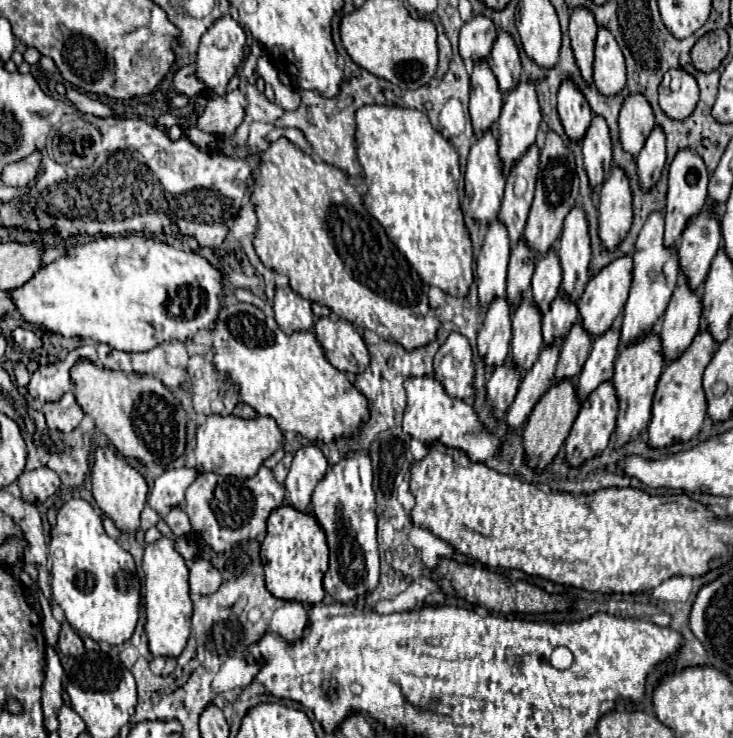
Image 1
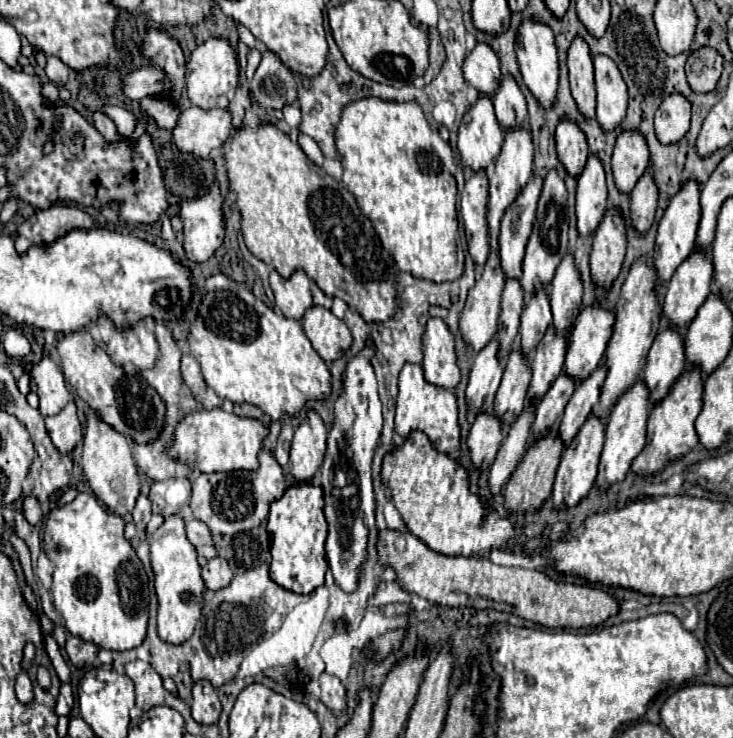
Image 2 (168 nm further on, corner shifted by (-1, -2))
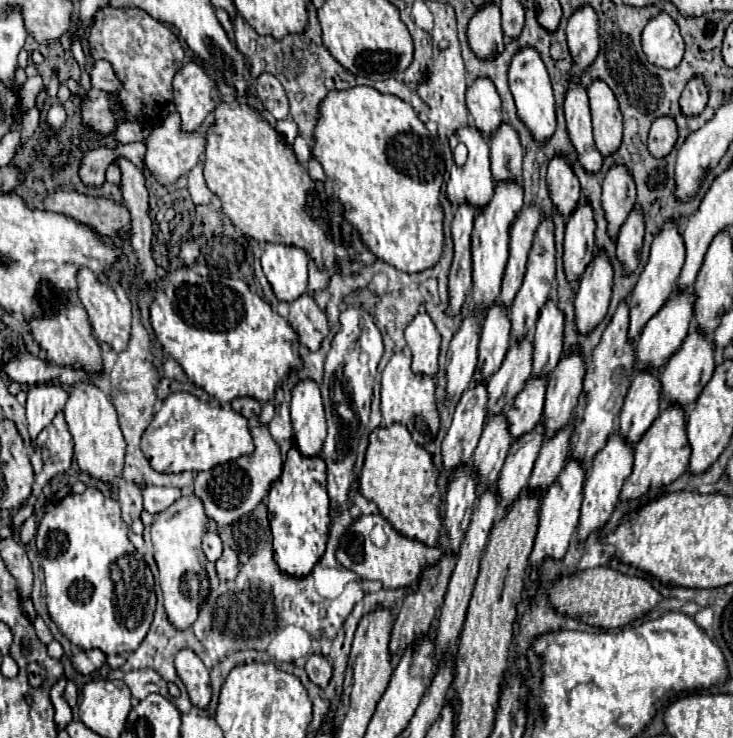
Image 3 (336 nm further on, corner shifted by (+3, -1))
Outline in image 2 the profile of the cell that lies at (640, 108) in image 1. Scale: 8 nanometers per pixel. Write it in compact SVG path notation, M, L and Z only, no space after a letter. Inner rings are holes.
M623 131L613 151L613 179L623 195L631 195L635 183L649 167L649 149L637 131Z

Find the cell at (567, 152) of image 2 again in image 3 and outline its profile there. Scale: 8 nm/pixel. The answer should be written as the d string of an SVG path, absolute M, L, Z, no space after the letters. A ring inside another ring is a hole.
M555 154L549 160L547 184L549 184L553 204L559 208L563 216L569 216L579 202L581 188L579 188L579 180L565 154Z

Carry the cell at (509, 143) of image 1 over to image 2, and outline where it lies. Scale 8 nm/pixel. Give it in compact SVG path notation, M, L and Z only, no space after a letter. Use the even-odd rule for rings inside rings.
M527 127L511 129L505 133L505 141L501 147L501 153L495 161L493 173L489 175L489 201L487 201L487 229L489 229L489 245L491 251L499 251L497 237L499 237L499 223L505 213L505 209L517 199L521 189L529 183L533 177L533 143L531 133Z

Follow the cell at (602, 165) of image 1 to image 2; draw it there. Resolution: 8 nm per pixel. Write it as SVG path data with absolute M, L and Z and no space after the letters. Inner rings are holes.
M591 155L577 181L579 181L577 203L575 203L577 231L579 237L587 237L595 233L607 207L607 185L601 161Z

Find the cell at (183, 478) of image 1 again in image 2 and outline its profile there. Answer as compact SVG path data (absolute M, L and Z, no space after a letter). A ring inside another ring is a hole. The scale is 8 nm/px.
M165 479L151 485L149 499L153 503L153 513L171 517L181 513L191 501L191 483L187 479Z

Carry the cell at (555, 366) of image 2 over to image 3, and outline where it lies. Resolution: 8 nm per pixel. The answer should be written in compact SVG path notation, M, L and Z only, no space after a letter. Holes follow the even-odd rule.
M531 376L525 382L523 390L515 396L515 400L507 412L513 438L523 436L541 420L543 404L545 404L545 390L547 390L547 378Z

